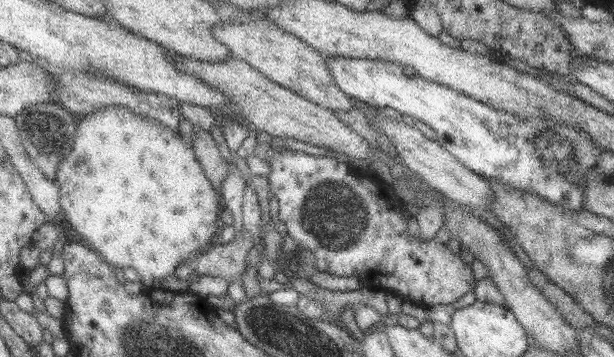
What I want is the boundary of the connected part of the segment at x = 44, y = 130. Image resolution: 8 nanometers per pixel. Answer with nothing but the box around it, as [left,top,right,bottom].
[16,102,81,180]

